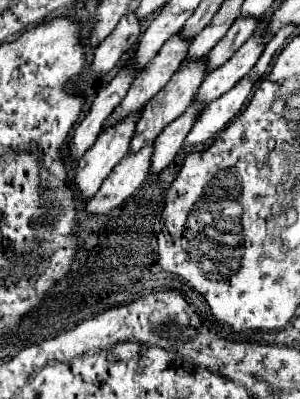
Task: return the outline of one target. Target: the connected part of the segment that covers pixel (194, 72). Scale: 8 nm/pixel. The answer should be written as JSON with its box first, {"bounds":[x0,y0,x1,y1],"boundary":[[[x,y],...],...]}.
{"bounds":[129,59,205,153],"boundary":[[[201,59],[199,63],[189,63],[187,67],[181,67],[173,77],[171,81],[145,105],[145,111],[141,115],[141,119],[137,121],[135,125],[135,133],[131,137],[131,147],[129,147],[129,153],[137,153],[141,151],[143,147],[149,147],[159,131],[163,131],[163,127],[167,127],[169,123],[173,123],[177,119],[177,115],[183,115],[183,111],[187,111],[187,107],[191,105],[193,101],[193,95],[195,91],[199,89],[199,85],[203,83],[205,79],[205,59]]]}

